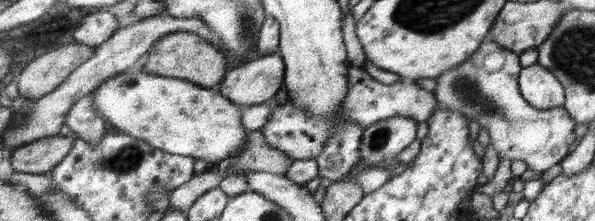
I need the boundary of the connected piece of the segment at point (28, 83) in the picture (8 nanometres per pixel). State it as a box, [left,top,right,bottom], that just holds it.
[18,43,96,99]

